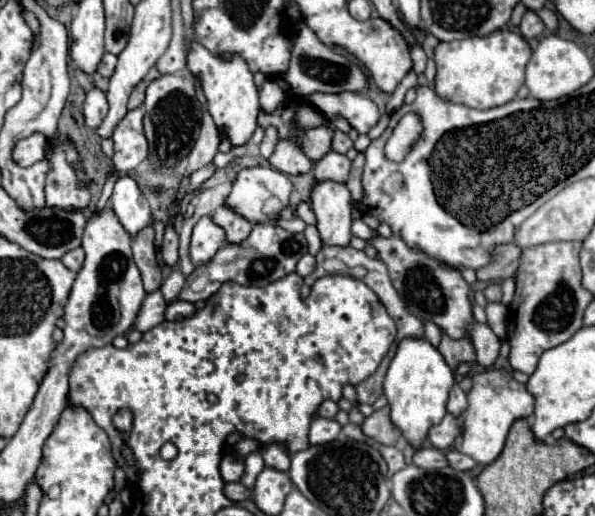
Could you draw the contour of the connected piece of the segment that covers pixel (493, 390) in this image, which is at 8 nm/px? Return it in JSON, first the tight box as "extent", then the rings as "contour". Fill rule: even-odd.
{"extent":[454,368,534,464],"contour":[[[488,368],[488,370],[484,370],[484,372],[478,372],[478,374],[472,376],[472,388],[470,388],[470,392],[468,392],[468,408],[466,408],[466,410],[462,412],[462,416],[460,416],[462,436],[460,436],[460,444],[454,446],[454,448],[460,450],[462,454],[472,456],[478,464],[490,464],[490,462],[496,460],[498,454],[502,452],[510,426],[512,426],[516,420],[520,420],[520,418],[530,418],[532,412],[534,412],[534,398],[532,398],[532,394],[526,390],[524,384],[516,382],[510,372],[506,372],[504,368],[500,368],[500,370]]]}

